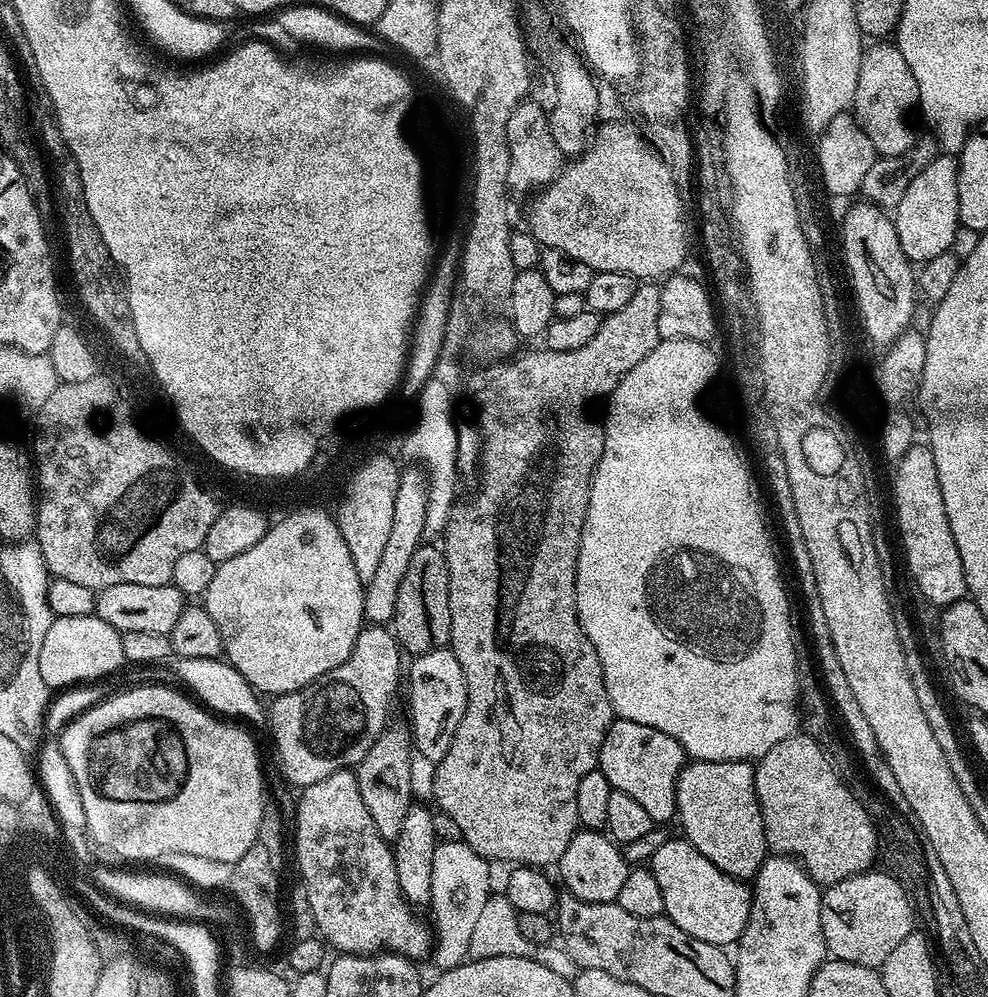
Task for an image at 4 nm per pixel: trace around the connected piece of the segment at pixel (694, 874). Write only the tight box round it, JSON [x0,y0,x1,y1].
[650,838,753,946]

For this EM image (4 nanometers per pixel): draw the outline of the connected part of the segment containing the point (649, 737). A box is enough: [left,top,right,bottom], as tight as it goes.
[598,719,686,822]

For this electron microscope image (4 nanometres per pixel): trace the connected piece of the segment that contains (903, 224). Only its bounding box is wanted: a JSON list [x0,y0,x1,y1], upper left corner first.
[894,154,962,262]

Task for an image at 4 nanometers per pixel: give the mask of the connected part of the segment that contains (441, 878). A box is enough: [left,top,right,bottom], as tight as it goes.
[431,839,491,971]

